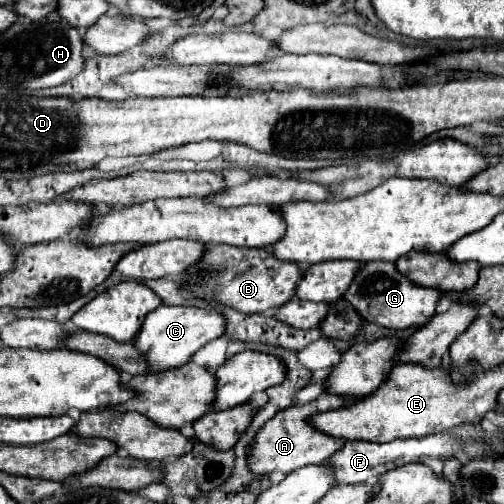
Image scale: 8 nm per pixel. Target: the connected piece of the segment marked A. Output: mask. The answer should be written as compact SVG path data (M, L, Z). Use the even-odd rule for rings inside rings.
M323 393L319 399L315 399L311 403L291 405L291 407L279 411L273 419L269 419L263 425L263 429L259 429L259 433L255 437L255 443L251 445L251 469L255 473L273 473L273 471L291 473L299 467L313 465L313 463L323 463L323 461L331 459L333 453L337 453L339 449L345 447L345 441L335 439L335 437L319 431L307 419L311 415L317 415L317 413L323 413L323 411L347 407L351 403L355 403L355 397L341 397L341 395L333 395L333 393Z

